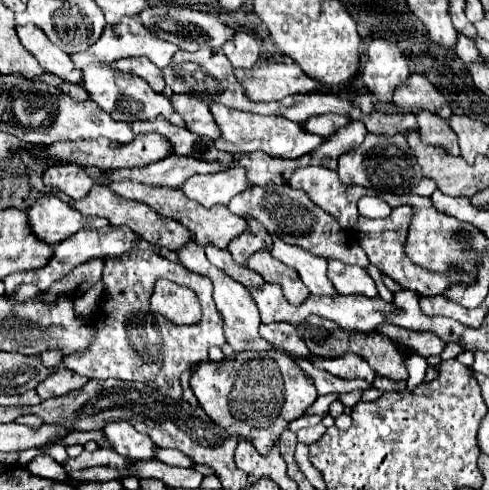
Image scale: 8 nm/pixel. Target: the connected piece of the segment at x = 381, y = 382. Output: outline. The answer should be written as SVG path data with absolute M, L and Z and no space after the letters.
M377 376L373 386L381 392L403 392L405 390L405 382L393 382L393 380L383 378L383 376Z

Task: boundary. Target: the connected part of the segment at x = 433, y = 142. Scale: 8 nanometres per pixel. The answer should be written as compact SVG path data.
M419 112L417 114L419 122L419 134L421 140L429 146L439 146L451 156L459 156L459 144L457 144L457 134L451 130L449 122L429 114L429 112Z

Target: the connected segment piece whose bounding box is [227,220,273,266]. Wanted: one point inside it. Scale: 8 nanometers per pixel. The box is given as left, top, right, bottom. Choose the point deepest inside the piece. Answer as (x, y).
(241, 248)

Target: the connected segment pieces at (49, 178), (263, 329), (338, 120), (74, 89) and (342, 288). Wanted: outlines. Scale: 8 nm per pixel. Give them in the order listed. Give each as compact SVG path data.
M53 164L43 174L45 186L63 192L69 198L83 198L95 184L93 176L75 164Z
M271 322L271 324L261 324L259 326L259 334L275 344L279 350L285 350L289 354L295 356L303 356L303 358L311 358L311 352L305 344L305 340L299 336L297 328L289 322Z
M321 114L321 116L313 116L301 122L301 126L311 132L311 134L319 134L323 138L335 134L341 126L345 126L349 120L343 116L335 116L335 114Z
M65 82L61 90L63 90L67 96L77 98L77 100L87 100L87 98L89 98L89 96L87 96L87 92L83 90L83 86L81 86L81 84L71 84L71 82Z
M327 260L329 262L329 278L339 294L361 294L367 298L377 296L377 284L369 276L365 268L359 266L347 266L339 260Z

